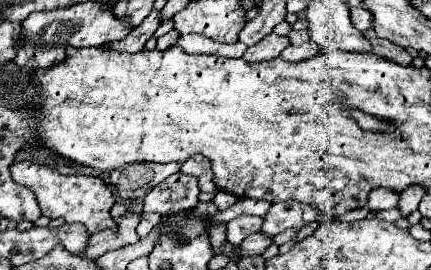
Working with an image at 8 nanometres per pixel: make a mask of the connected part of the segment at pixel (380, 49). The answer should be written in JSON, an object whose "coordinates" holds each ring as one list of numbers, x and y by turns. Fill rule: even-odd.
{"coordinates":[[366,31,364,35,366,35,366,39,372,43,372,53,376,53,376,55,380,55,380,57,386,57,386,59,402,65,402,67,408,67,408,65,410,65,412,57,410,57,410,55,406,53,406,49,402,49,400,45,376,37,374,31]]}

